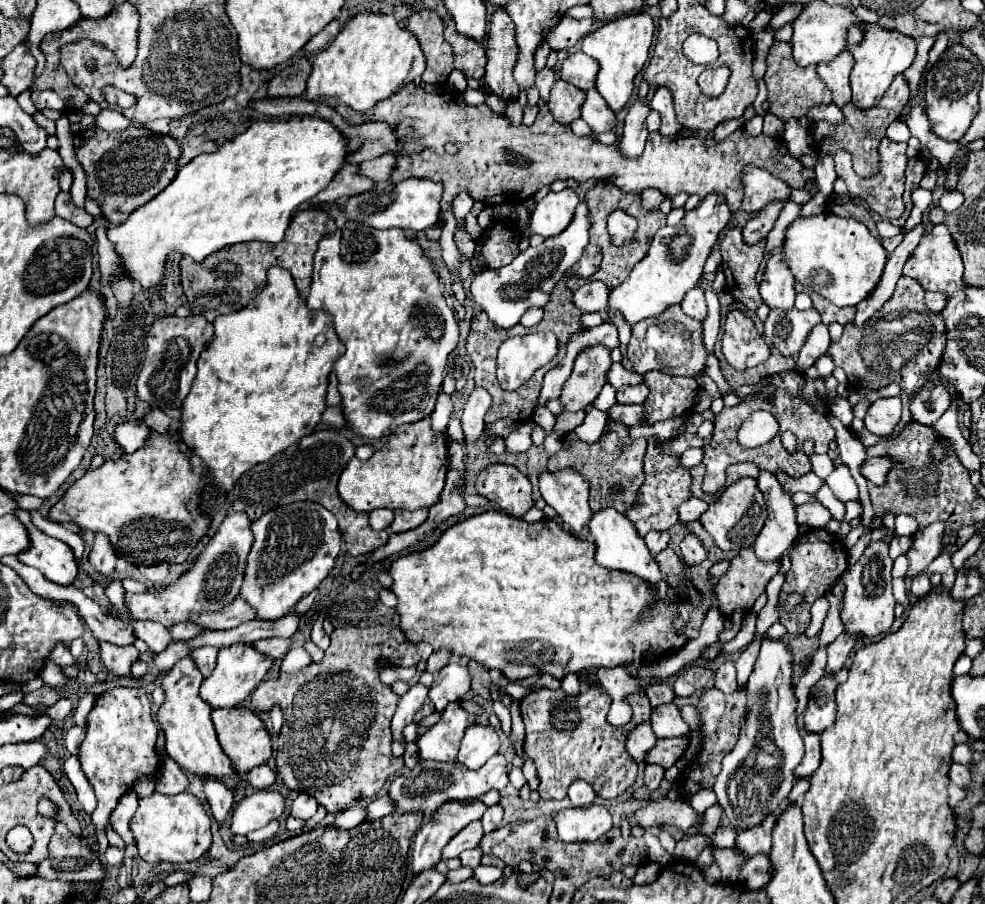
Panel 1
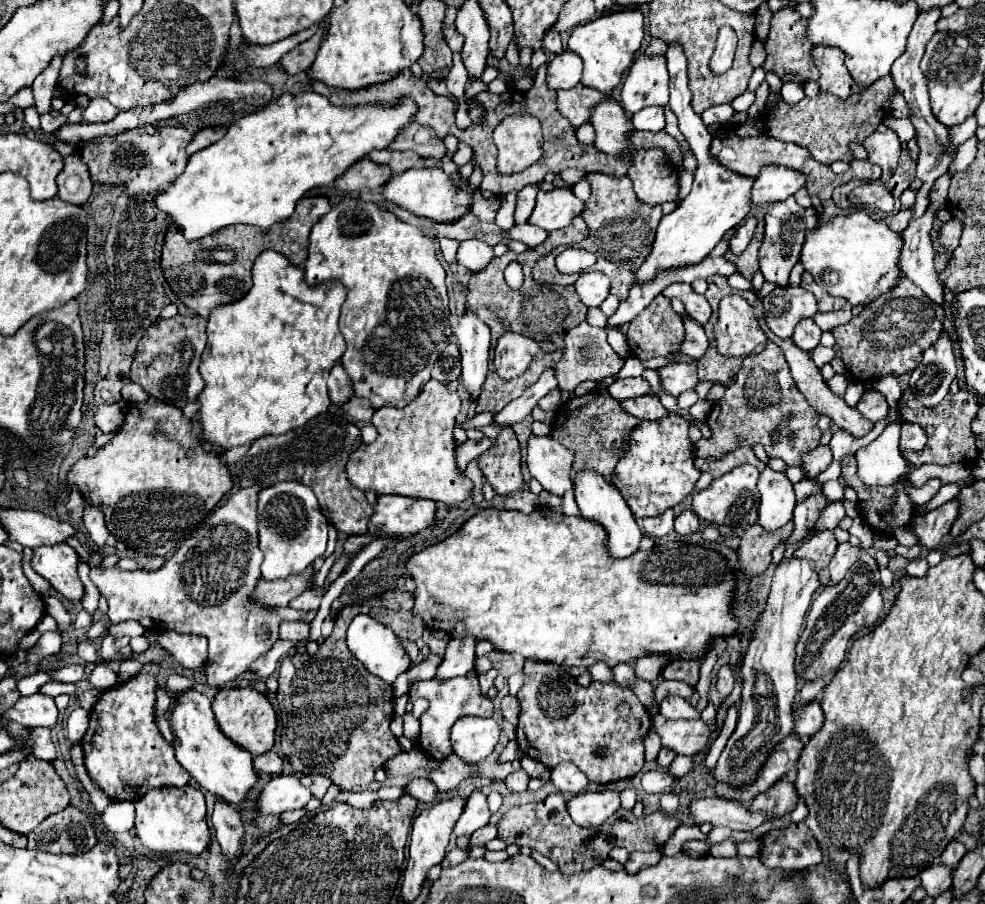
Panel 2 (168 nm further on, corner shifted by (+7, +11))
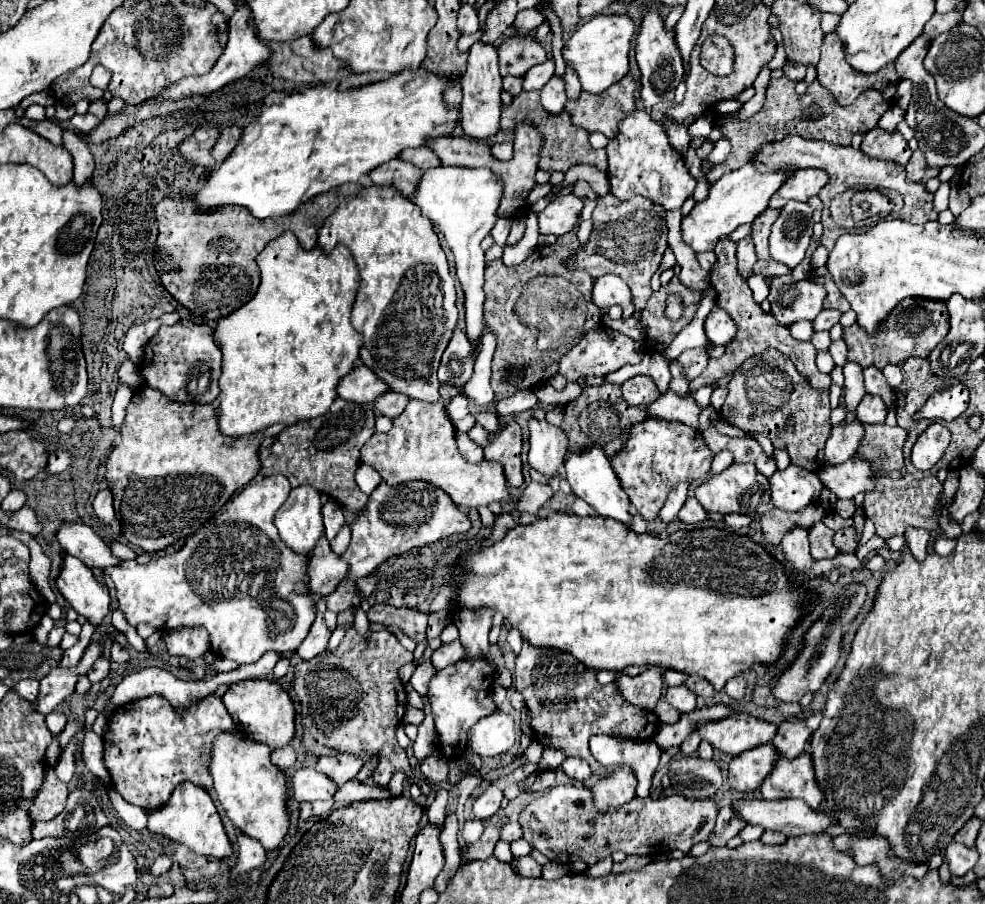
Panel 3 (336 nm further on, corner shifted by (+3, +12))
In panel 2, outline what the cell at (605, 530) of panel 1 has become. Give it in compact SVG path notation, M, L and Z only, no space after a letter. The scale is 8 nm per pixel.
M584 469L582 473L574 475L574 497L576 503L580 507L580 515L592 521L598 521L606 531L608 531L608 553L612 557L630 557L638 547L640 547L640 539L642 539L642 531L636 525L636 519L628 507L628 503L624 501L622 493L618 491L616 485L604 481L602 477L598 477L598 473Z

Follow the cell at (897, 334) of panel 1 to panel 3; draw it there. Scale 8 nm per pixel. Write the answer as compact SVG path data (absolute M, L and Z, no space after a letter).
M910 298L910 306L894 308L890 316L878 326L878 332L868 334L858 324L844 328L844 332L846 332L844 342L848 346L848 360L858 362L862 368L876 366L878 370L882 370L886 364L904 364L912 356L926 358L930 350L934 350L934 346L940 344L942 338L948 334L948 312L942 300Z

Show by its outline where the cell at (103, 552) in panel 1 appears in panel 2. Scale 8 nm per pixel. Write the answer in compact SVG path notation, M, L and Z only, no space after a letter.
M86 505L84 509L84 527L88 529L92 541L102 547L106 543L106 537L110 535L108 529L106 529L106 523L104 523L104 517L102 517L102 509L100 507L94 507L94 505Z

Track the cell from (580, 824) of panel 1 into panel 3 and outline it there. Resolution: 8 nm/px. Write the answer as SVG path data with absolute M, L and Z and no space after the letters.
M628 768L614 770L608 778L600 778L592 786L592 802L598 812L606 812L610 808L620 808L622 804L634 798L636 776Z

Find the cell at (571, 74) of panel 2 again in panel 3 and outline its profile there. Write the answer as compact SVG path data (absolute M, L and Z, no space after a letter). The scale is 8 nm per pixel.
M552 76L548 84L542 88L542 106L550 114L558 114L564 110L566 104L566 92L564 92L564 78L562 76Z

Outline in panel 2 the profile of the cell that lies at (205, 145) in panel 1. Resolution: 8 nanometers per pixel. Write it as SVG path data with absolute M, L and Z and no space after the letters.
M214 127L214 129L202 129L200 133L196 133L194 141L188 145L188 155L192 155L194 151L198 153L202 147L206 149L208 145L220 141L224 135L226 135L226 129L222 129L222 127L220 129L218 127Z

